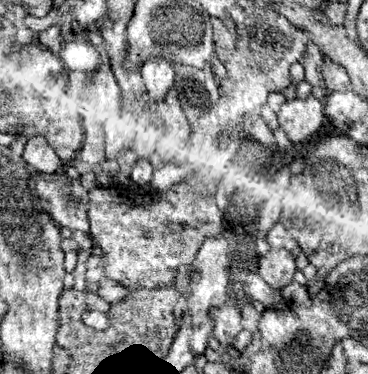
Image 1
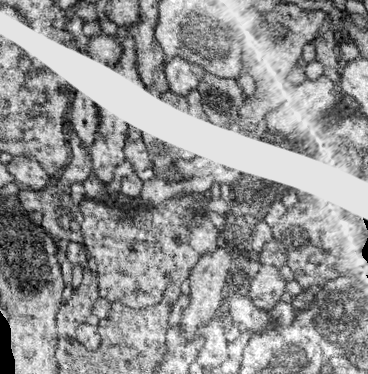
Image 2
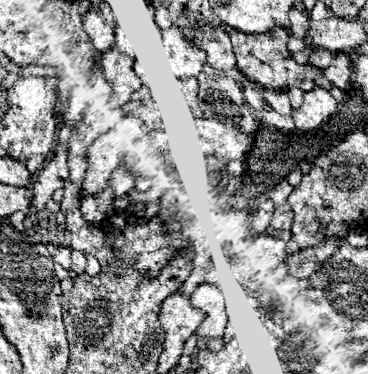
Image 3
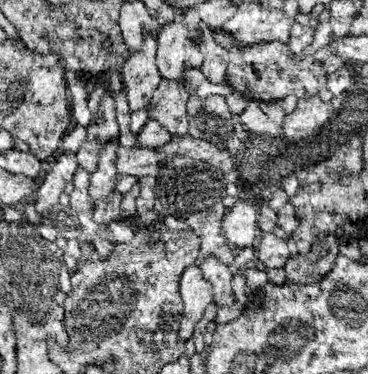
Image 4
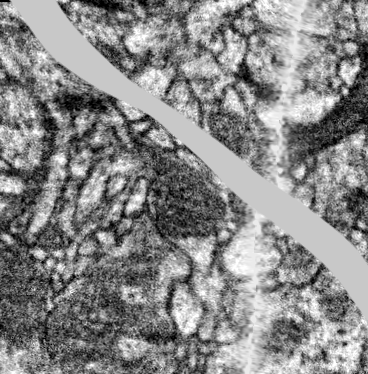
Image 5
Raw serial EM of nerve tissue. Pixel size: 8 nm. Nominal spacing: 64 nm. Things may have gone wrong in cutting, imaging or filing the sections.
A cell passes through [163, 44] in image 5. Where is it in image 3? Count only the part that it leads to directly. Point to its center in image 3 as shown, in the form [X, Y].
[99, 21]

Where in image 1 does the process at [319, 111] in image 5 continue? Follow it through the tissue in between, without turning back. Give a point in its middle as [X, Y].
[299, 118]

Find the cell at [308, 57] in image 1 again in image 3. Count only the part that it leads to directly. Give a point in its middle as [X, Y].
[339, 74]

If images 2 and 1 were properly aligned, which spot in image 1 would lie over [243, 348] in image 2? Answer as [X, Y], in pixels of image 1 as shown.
[257, 320]

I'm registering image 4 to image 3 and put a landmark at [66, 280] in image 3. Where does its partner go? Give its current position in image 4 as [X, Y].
[75, 269]

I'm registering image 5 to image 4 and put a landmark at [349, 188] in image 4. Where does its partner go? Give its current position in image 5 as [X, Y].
[359, 166]

